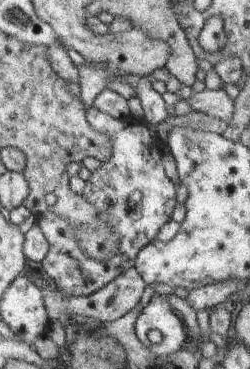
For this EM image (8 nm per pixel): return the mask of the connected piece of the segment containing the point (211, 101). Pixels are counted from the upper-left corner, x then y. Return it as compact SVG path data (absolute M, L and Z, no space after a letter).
M206 88L202 92L194 93L187 100L193 111L221 118L226 122L233 116L234 102L224 88L216 91Z

